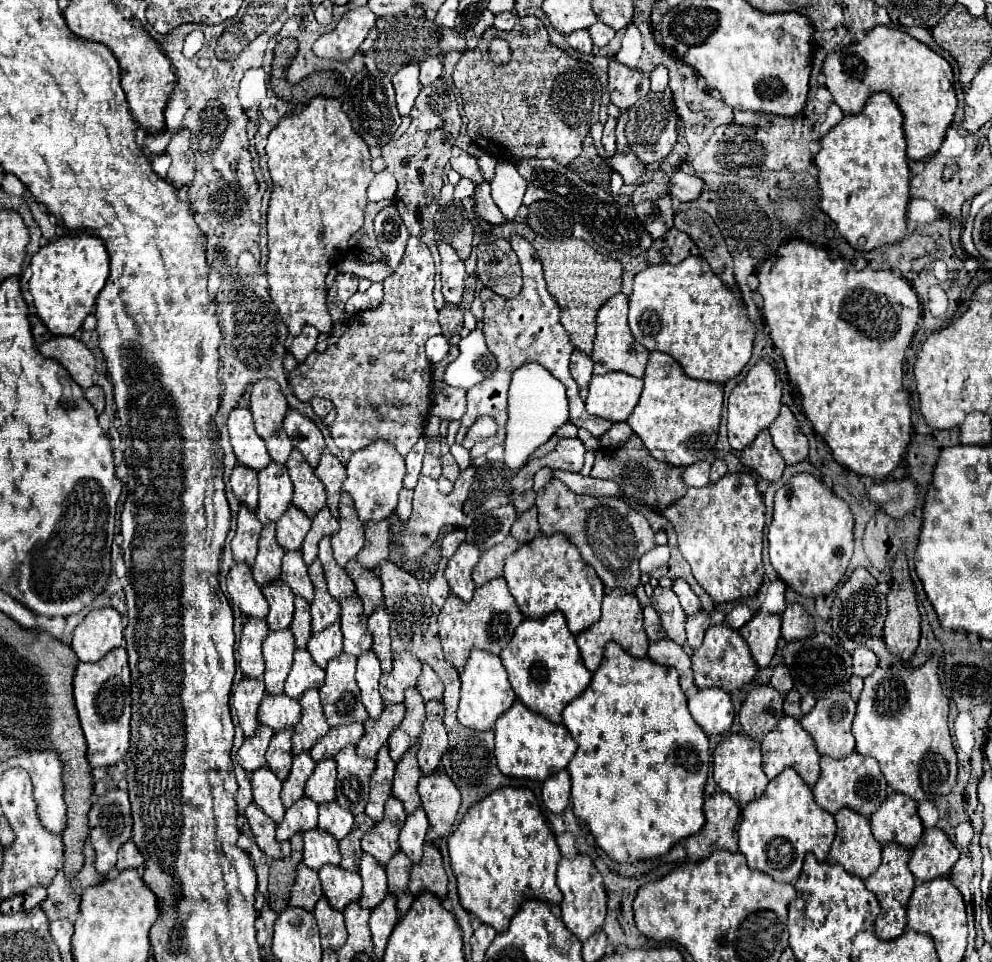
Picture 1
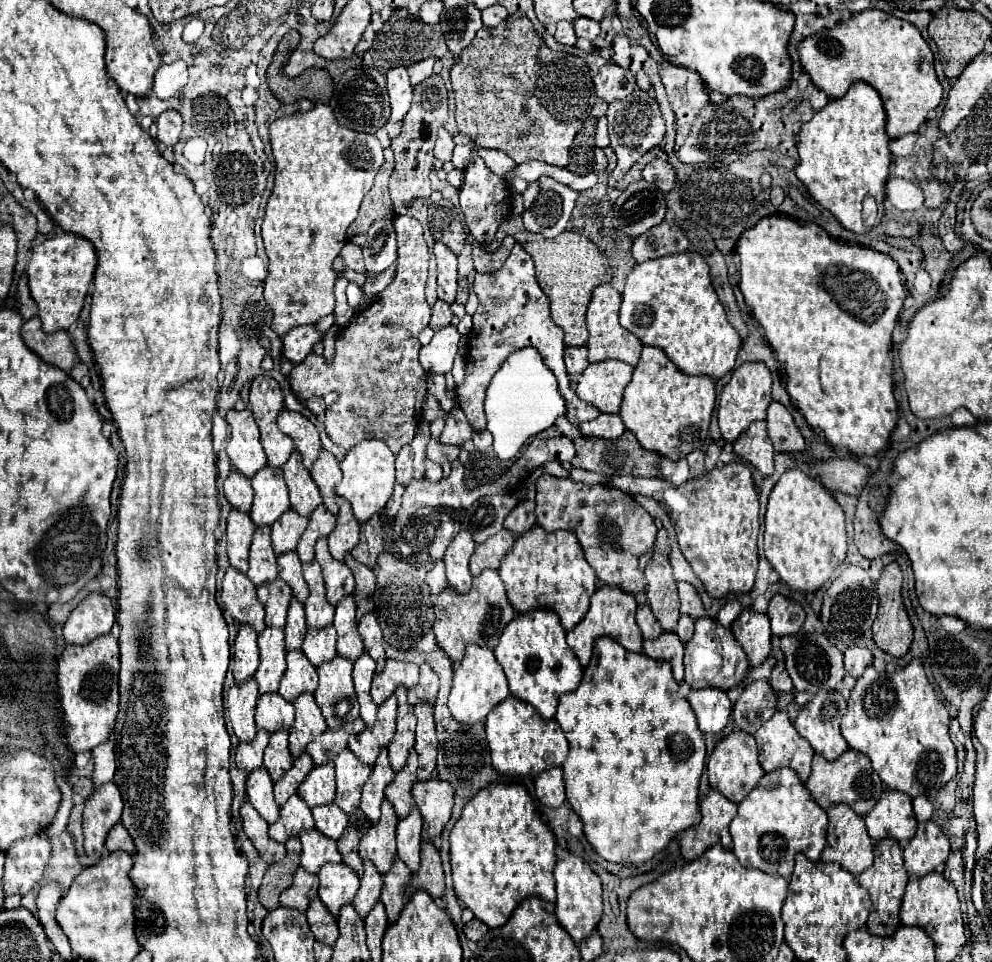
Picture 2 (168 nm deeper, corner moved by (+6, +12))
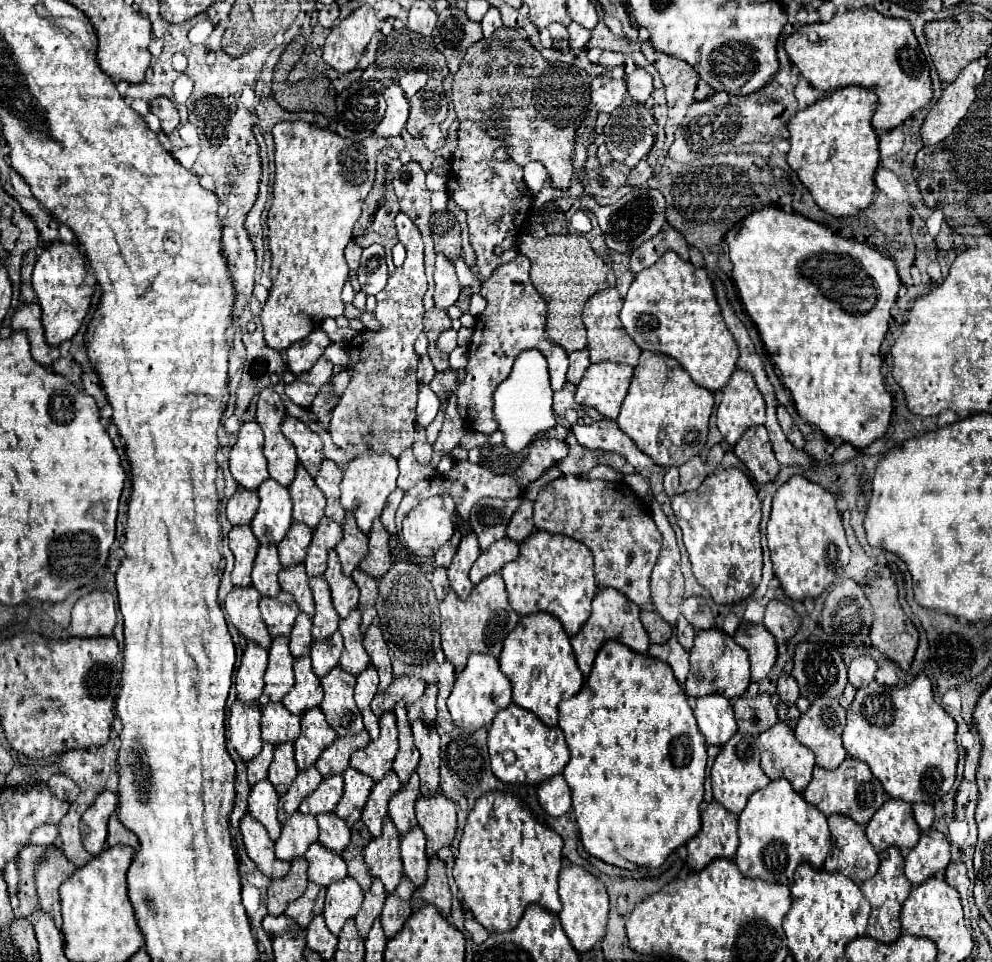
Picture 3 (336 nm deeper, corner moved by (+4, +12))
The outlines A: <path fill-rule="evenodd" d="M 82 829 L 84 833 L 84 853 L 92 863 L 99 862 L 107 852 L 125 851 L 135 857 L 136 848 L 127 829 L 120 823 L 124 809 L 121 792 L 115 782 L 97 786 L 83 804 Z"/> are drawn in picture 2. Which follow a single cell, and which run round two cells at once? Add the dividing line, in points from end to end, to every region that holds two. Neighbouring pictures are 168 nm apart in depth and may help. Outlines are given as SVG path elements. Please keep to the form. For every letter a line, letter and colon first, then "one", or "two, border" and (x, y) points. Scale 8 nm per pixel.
A: two, border (119, 822), (108, 831), (105, 837), (104, 846), (106, 850)

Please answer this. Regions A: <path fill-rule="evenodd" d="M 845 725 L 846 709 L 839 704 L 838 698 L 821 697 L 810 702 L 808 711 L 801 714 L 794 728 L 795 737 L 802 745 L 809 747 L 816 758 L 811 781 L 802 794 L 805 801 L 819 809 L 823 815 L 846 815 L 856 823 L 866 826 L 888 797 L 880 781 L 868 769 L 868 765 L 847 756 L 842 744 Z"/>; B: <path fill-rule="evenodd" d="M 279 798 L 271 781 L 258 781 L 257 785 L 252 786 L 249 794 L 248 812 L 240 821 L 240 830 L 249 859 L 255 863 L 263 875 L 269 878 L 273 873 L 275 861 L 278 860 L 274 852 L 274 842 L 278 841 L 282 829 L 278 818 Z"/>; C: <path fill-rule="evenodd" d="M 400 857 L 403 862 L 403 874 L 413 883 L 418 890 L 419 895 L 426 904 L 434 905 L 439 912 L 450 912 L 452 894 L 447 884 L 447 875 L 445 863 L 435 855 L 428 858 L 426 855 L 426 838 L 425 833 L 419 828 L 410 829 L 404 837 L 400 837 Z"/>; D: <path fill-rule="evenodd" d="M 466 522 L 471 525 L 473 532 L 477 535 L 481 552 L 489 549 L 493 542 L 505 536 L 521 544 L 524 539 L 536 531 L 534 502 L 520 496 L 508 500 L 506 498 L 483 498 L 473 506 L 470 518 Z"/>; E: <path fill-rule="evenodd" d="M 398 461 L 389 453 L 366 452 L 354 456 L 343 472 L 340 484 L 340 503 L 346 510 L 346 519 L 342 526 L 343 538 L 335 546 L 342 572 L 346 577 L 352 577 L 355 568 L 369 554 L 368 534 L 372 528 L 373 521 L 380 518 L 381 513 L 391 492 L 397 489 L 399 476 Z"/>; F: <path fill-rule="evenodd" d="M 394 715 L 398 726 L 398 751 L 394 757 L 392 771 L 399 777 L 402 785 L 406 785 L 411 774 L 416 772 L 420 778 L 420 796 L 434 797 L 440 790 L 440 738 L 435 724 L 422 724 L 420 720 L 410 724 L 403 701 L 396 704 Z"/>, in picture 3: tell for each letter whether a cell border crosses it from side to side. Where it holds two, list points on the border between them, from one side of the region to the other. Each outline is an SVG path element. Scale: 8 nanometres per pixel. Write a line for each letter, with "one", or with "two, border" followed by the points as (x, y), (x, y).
A: two, border (847, 757), (832, 769), (816, 766)
B: two, border (248, 811), (262, 826), (274, 841)
C: two, border (428, 858), (425, 881), (418, 890)
D: two, border (522, 498), (506, 525), (506, 535)
E: two, border (346, 512), (349, 511), (352, 514), (356, 524), (367, 534)
F: two, border (411, 724), (412, 740), (419, 753), (419, 759), (415, 767), (416, 771)

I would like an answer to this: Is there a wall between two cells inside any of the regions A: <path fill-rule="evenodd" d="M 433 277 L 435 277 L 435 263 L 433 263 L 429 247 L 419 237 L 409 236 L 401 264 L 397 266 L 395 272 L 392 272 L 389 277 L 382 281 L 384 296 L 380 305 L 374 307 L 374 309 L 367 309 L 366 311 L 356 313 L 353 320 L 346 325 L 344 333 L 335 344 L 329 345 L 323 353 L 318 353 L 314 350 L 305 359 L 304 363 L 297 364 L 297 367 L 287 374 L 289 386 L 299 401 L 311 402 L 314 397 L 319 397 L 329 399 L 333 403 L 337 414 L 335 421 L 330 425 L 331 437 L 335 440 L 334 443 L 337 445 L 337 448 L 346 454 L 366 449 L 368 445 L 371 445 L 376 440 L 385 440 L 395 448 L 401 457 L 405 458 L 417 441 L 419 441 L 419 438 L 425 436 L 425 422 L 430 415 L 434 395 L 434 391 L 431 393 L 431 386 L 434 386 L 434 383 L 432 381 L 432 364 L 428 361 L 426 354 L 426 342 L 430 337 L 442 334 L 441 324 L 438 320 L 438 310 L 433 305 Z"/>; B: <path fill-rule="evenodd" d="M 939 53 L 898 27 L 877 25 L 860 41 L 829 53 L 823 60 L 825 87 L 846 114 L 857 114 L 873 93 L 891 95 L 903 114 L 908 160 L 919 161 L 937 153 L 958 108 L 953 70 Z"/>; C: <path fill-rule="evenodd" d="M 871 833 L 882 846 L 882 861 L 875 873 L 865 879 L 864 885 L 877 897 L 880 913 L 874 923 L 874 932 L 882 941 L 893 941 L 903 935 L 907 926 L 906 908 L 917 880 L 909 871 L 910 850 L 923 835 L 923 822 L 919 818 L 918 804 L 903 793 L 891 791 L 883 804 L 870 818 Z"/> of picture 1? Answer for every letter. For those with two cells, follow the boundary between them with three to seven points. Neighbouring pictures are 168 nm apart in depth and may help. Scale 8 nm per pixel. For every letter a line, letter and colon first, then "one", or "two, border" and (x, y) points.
A: one
B: one
C: two, border (881, 845), (891, 841), (909, 850)

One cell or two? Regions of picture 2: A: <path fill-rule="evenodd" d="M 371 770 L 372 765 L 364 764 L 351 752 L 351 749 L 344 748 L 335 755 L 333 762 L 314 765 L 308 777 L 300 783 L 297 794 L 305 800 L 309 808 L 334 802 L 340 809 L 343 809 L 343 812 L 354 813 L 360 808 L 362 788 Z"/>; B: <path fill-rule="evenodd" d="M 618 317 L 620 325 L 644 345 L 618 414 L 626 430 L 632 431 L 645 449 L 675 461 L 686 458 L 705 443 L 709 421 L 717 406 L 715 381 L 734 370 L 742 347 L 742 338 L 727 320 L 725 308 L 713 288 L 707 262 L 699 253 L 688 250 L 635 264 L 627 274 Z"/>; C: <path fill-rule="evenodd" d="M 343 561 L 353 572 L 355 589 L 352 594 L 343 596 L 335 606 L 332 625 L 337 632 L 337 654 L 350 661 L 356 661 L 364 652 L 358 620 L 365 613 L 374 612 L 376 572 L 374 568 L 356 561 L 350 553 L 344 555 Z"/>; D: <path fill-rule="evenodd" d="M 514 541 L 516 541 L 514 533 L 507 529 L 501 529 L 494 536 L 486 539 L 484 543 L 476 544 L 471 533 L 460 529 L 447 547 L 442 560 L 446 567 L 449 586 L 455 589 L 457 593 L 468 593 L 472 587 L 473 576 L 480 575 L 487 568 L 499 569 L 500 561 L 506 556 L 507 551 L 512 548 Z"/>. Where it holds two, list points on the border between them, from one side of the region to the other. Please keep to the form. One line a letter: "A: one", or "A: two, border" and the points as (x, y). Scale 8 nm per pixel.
A: two, border (333, 762), (335, 773), (334, 801)
B: two, border (644, 346), (658, 346), (686, 374), (704, 374), (715, 380)
C: two, border (352, 593), (355, 604), (355, 618), (357, 620)
D: two, border (476, 544), (468, 562), (469, 571), (474, 575)

